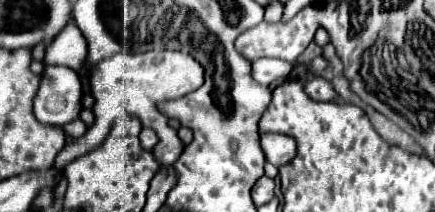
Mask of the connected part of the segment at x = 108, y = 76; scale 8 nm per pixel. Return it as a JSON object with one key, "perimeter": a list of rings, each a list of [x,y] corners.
{"perimeter":[[[120,51],[118,55],[104,59],[90,73],[90,93],[96,99],[96,103],[92,107],[92,111],[96,115],[96,123],[86,131],[84,137],[76,139],[72,145],[64,147],[58,153],[54,167],[64,169],[64,165],[68,165],[76,157],[92,151],[106,139],[106,135],[108,135],[108,107],[114,107],[114,105],[116,105],[116,109],[126,109],[130,115],[140,119],[140,123],[144,127],[150,127],[158,133],[160,143],[152,149],[152,153],[158,157],[158,161],[162,165],[172,165],[178,159],[178,155],[182,155],[184,143],[180,141],[178,131],[168,125],[168,117],[166,117],[166,113],[162,113],[158,109],[158,105],[172,101],[172,99],[180,99],[180,97],[196,91],[202,83],[204,83],[202,65],[192,55],[182,53],[182,51],[146,51],[146,53]]]}

